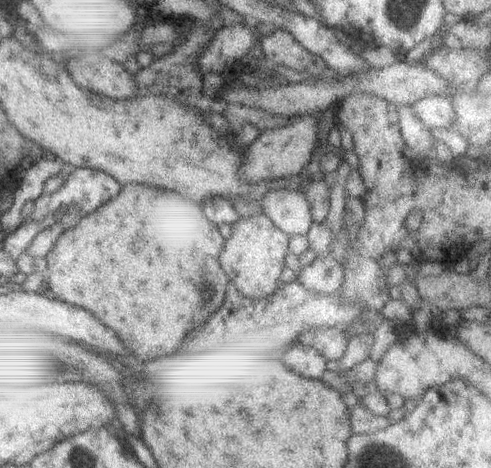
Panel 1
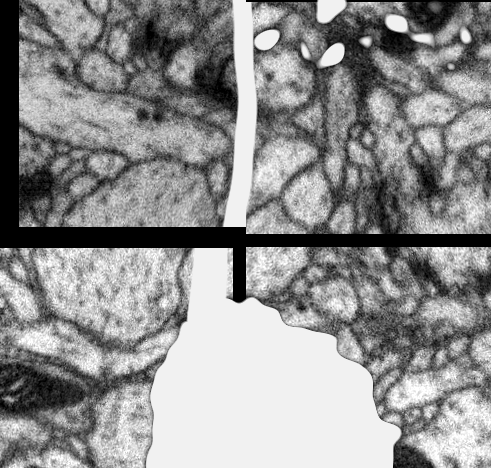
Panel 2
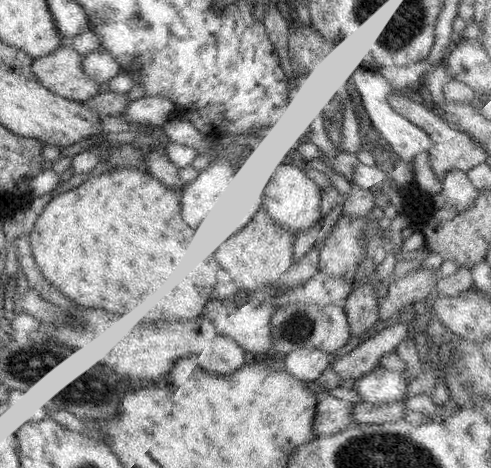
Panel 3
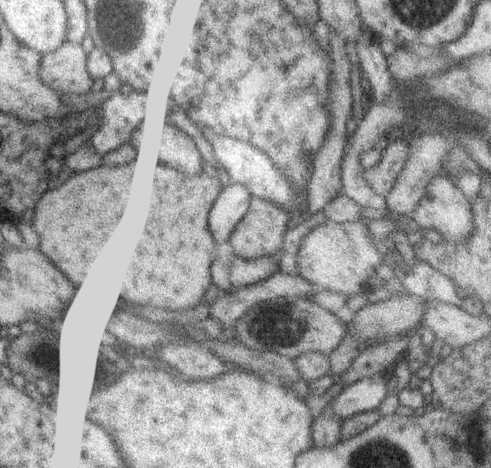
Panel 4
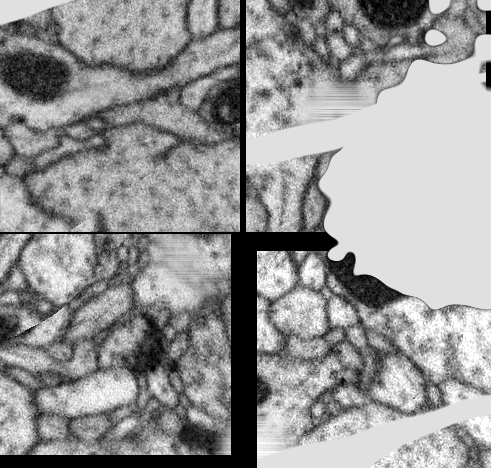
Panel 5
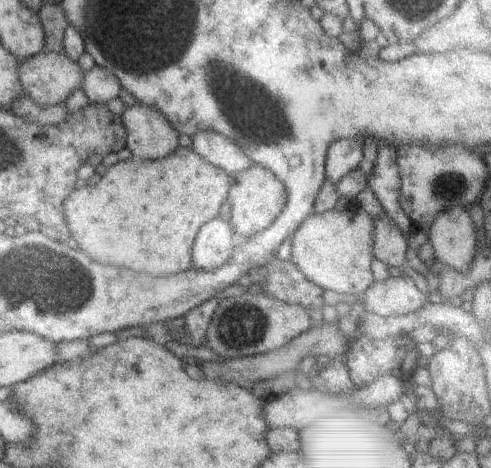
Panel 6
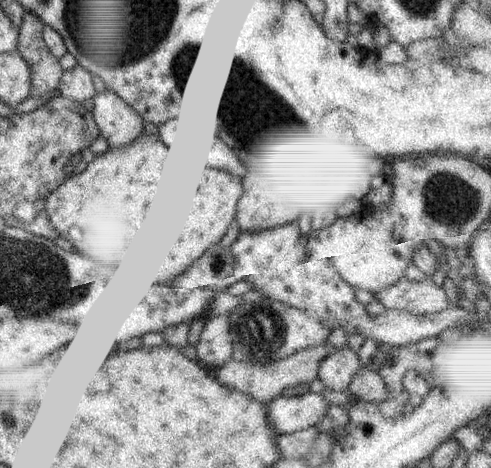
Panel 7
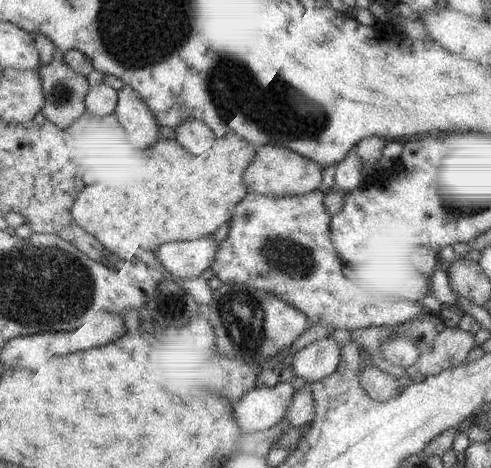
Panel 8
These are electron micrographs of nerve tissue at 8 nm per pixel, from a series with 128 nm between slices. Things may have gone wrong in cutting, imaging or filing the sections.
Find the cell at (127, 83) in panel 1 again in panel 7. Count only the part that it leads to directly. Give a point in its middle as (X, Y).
(9, 81)

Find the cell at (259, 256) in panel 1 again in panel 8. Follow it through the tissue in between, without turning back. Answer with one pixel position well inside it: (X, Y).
(275, 172)

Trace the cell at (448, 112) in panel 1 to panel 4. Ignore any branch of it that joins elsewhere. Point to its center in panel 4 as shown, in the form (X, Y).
(368, 132)

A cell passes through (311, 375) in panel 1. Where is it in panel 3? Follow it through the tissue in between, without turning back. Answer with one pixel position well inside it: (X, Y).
(307, 364)

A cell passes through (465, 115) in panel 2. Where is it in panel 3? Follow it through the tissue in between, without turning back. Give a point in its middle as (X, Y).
(458, 151)

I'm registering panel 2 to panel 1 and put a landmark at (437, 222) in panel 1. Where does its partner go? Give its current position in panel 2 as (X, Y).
(452, 224)

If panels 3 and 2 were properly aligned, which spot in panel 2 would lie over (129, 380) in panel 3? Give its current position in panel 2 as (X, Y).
(92, 380)

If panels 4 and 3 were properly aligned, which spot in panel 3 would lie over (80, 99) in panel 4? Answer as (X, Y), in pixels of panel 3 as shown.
(72, 105)

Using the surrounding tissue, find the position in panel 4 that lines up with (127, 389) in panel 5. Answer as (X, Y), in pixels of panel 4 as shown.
(381, 397)

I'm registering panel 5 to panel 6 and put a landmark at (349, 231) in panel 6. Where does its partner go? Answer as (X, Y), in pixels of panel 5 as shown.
(81, 238)

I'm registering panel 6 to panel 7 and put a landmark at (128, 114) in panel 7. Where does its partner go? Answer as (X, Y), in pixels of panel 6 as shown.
(154, 118)

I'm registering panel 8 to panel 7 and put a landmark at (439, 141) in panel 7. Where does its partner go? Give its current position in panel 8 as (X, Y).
(449, 124)

